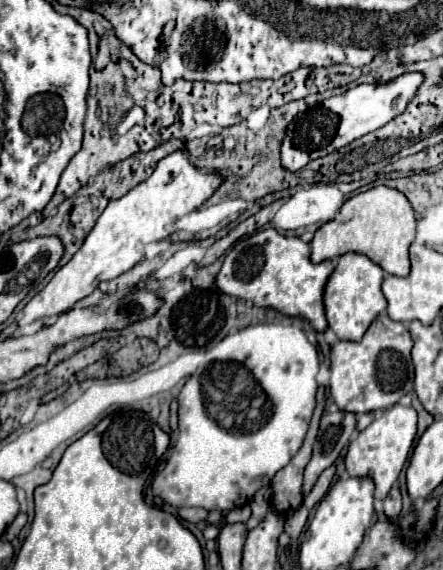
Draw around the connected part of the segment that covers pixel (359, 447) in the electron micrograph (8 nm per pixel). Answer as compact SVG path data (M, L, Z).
M394 405L376 415L376 419L356 435L346 453L346 471L350 477L370 477L376 485L376 499L384 499L396 483L408 453L416 439L416 411L412 407Z

